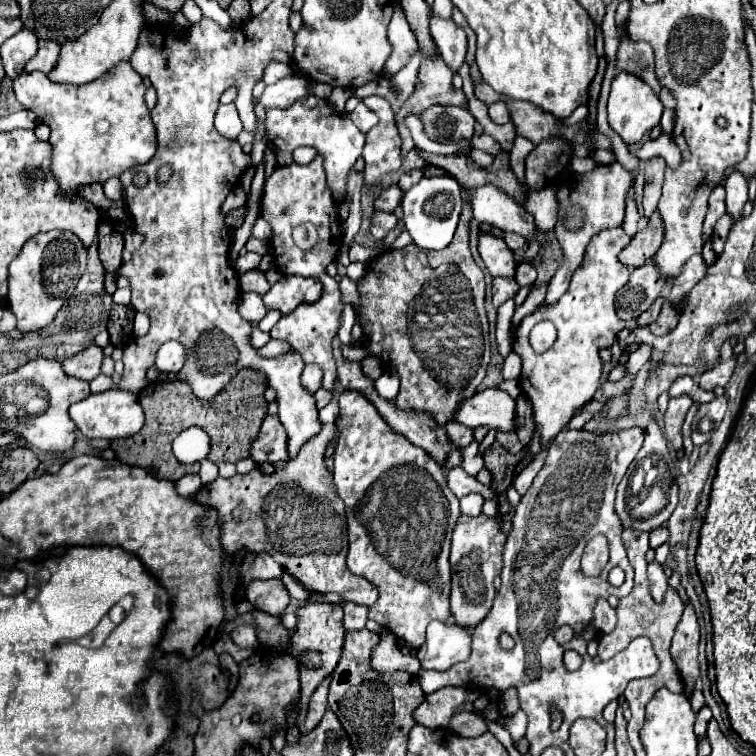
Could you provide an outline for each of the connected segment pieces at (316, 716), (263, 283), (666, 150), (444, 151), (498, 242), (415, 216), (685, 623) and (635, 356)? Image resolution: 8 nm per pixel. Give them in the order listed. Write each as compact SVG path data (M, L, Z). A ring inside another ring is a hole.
M326 678L326 680L316 688L316 692L312 694L310 704L308 704L308 718L306 718L306 722L300 726L302 732L312 732L312 728L316 728L316 726L320 724L320 720L322 720L326 708L328 708L328 700L326 700L328 688L330 688L330 680Z
M250 270L240 276L240 286L242 292L256 292L260 296L264 296L270 290L270 284L262 270Z
M662 134L660 138L656 140L648 140L636 154L640 160L650 160L654 156L662 156L668 164L668 168L678 168L680 166L680 160L682 160L682 154L680 154L680 148L676 148L676 142L672 140L672 136L668 134Z
M409 114L405 119L405 124L410 131L416 148L420 148L424 152L438 154L438 156L448 156L448 154L454 154L456 152L456 144L454 146L452 144L440 144L440 142L434 142L430 138L426 138L423 125L417 116Z
M480 234L480 246L478 252L482 256L482 262L490 270L494 278L498 276L514 276L516 274L516 260L512 250L504 244L502 238L494 238L488 234Z
M442 174L438 178L422 178L412 186L402 200L404 208L404 226L410 232L412 240L420 248L446 248L452 242L452 236L458 226L462 210L462 190L452 174Z
M688 600L686 602L686 608L684 608L684 614L678 622L678 628L674 632L674 638L672 638L672 658L682 674L682 680L684 680L684 694L690 696L696 680L698 680L698 638L700 638L700 626L698 626L698 618L696 618L696 612L694 612L694 606L692 602Z
M640 344L632 354L630 354L630 358L628 358L628 362L626 362L626 372L630 372L630 374L636 374L648 360L650 360L650 356L652 356L652 346L650 344Z

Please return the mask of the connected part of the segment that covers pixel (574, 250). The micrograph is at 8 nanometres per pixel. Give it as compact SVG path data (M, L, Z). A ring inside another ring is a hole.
M614 162L610 166L598 166L594 172L588 172L588 174L578 174L568 184L560 186L558 200L560 200L562 214L572 204L578 204L584 212L584 224L578 230L568 230L566 224L564 224L564 218L558 220L556 238L558 238L562 250L564 250L564 264L556 270L556 274L548 282L544 304L548 304L548 306L556 304L564 296L564 292L568 290L570 278L572 278L572 268L576 270L582 264L582 256L584 256L584 250L586 250L586 244L590 242L590 238L604 228L616 228L616 226L622 224L622 220L624 220L624 200L626 200L626 192L628 192L630 186L632 186L632 176L618 162Z

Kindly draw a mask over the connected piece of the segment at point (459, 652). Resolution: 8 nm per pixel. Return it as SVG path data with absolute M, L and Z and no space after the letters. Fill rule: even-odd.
M430 622L426 634L426 656L422 668L426 670L448 670L458 662L468 660L472 644L472 632L468 626Z

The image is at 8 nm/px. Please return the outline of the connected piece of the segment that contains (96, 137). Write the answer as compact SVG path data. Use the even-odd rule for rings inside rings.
M120 62L100 80L82 86L52 82L42 72L22 72L14 80L18 102L50 128L50 174L66 194L78 194L80 186L94 182L104 184L152 160L156 154L156 136L150 110L144 104L144 92L142 76L130 62Z

